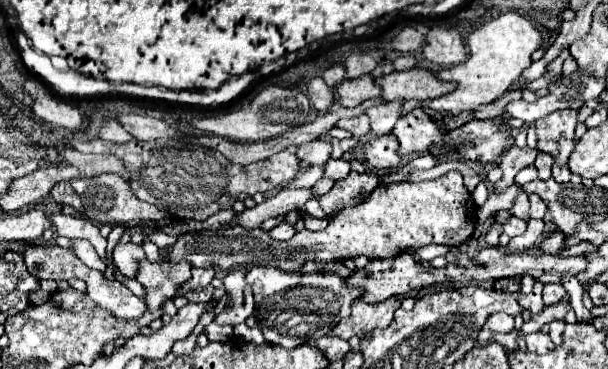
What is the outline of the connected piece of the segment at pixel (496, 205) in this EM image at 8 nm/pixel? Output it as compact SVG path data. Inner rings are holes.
M511 186L511 188L507 188L505 192L493 192L493 194L485 200L485 204L477 208L477 220L479 220L479 222L485 222L485 218L491 216L493 212L509 210L509 206L513 204L513 200L515 200L515 196L517 196L519 192L521 192L521 190L519 190L517 186Z

